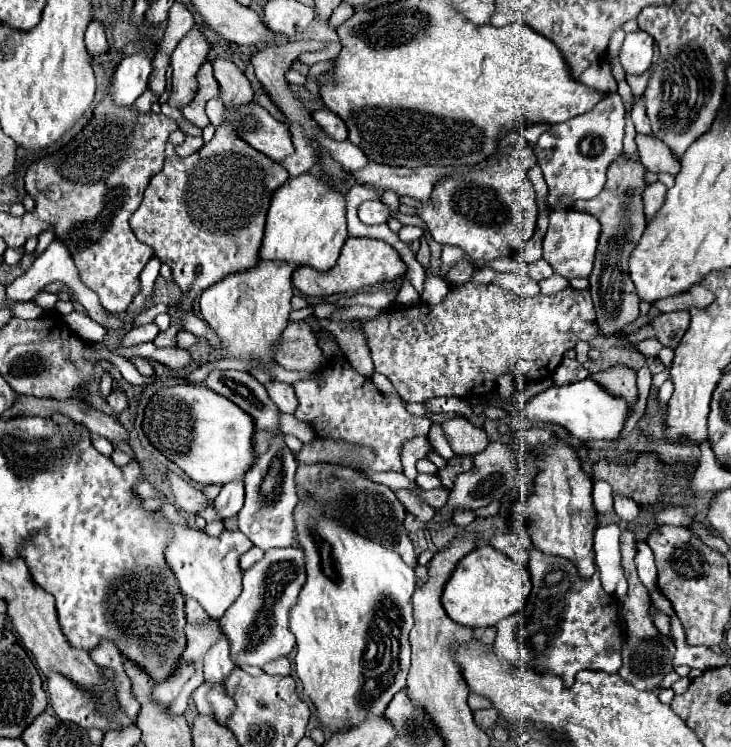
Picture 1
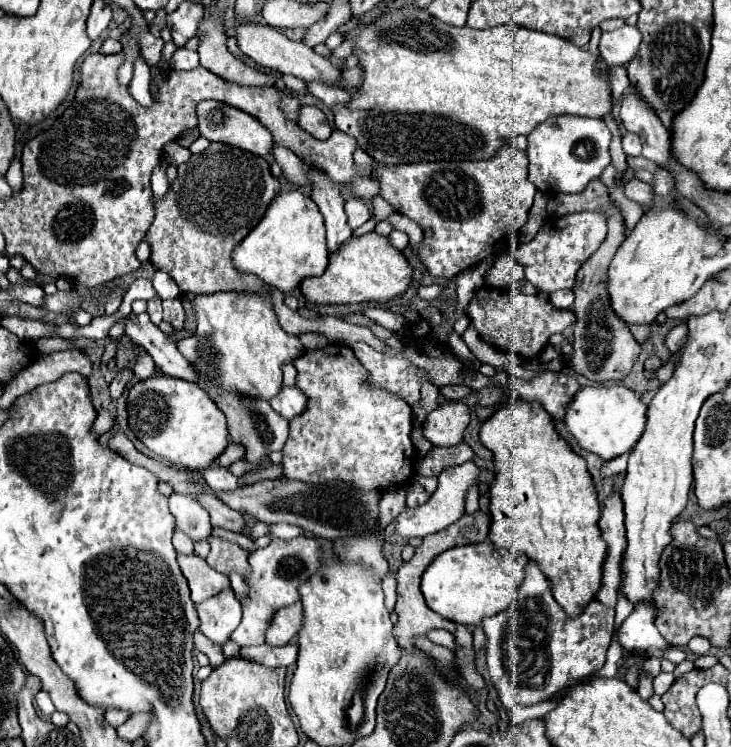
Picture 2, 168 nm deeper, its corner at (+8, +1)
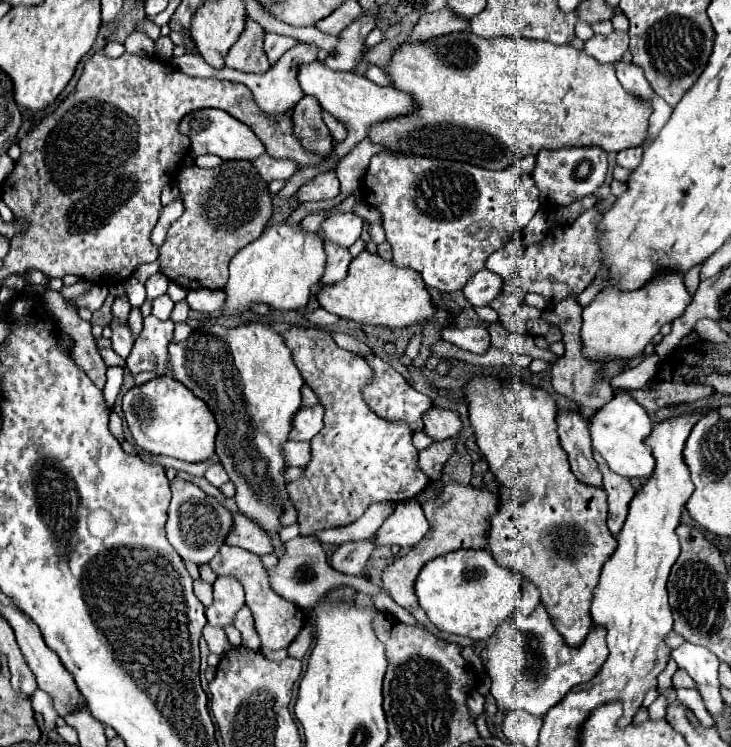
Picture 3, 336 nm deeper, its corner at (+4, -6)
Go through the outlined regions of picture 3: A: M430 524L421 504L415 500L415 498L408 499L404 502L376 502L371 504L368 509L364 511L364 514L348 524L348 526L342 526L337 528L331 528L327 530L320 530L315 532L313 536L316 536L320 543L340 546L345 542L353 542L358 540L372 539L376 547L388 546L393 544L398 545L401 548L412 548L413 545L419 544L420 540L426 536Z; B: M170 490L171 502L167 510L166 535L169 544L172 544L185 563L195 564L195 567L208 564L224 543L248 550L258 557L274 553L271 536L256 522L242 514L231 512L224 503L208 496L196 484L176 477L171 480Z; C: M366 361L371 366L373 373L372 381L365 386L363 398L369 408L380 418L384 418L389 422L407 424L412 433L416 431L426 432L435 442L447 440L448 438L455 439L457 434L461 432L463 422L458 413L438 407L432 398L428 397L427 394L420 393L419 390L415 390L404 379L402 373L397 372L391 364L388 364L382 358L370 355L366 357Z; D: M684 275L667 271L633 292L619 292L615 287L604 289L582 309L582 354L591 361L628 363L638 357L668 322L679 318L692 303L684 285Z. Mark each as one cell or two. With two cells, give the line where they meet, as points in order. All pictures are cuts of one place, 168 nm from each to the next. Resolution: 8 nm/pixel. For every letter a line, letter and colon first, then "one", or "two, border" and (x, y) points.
A: two, border (396, 503), (393, 511), (377, 528), (371, 538)
B: two, border (233, 513), (232, 524), (225, 542)
C: two, border (435, 404), (421, 416), (423, 430)
D: one

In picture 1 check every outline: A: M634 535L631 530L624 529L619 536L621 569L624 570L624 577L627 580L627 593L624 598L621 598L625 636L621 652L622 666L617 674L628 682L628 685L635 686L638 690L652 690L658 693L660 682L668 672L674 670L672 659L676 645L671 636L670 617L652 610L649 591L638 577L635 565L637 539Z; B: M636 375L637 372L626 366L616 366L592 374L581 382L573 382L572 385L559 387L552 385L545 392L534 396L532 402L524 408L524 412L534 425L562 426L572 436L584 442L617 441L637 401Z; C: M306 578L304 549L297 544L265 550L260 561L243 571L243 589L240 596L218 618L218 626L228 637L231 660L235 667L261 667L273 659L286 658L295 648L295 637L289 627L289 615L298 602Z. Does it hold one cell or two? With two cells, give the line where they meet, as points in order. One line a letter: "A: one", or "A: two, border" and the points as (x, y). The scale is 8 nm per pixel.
A: two, border (651, 609), (649, 616), (656, 628), (662, 635), (672, 639)
B: two, border (591, 376), (606, 389), (619, 395), (631, 409)
C: one

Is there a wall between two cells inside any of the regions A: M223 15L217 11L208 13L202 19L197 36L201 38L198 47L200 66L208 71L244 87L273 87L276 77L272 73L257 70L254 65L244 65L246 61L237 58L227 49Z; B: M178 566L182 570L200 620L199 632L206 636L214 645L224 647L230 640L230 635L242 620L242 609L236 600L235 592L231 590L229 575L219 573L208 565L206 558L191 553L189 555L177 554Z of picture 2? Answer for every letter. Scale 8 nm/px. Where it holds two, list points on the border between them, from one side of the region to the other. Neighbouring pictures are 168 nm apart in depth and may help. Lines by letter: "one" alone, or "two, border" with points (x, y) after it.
A: one
B: two, border (230, 590), (224, 589), (221, 592), (217, 592), (195, 606)

